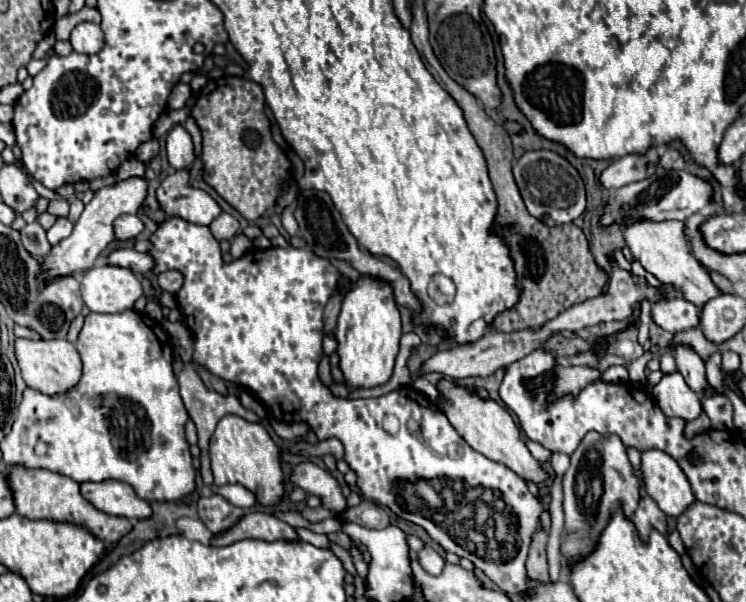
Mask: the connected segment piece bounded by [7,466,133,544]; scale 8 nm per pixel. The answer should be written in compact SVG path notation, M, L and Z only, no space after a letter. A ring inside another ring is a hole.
M15 466L9 470L7 480L9 480L9 486L13 490L17 514L21 514L29 520L53 520L53 522L81 524L93 536L97 536L99 540L109 542L109 544L119 542L133 528L131 520L119 518L119 516L109 516L109 514L97 510L91 502L87 502L83 498L79 484L63 474L55 474L49 470L23 470L21 466Z

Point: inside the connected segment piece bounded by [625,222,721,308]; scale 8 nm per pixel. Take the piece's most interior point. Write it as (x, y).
(661, 248)

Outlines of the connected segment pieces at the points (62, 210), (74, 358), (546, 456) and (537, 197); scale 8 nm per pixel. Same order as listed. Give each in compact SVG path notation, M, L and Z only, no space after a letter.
M51 200L49 206L47 206L47 212L55 214L55 216L67 216L69 204L67 204L67 200Z
M17 338L15 354L21 366L23 380L29 388L47 394L47 396L61 396L75 388L83 376L83 362L77 348L67 340L25 340Z
M527 440L527 446L529 446L529 450L533 452L533 456L535 456L539 462L549 462L549 460L551 460L551 452L549 452L547 448L539 446L537 442L531 442L531 440Z
M525 152L515 162L515 182L531 216L547 226L569 224L585 212L585 186L579 172L557 152Z

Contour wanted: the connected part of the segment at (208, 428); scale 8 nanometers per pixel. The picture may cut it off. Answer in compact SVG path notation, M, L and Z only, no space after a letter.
M189 362L183 364L183 370L181 370L181 374L179 374L179 386L181 386L183 404L185 404L187 412L189 412L189 418L195 422L197 434L199 434L199 448L201 448L201 478L203 478L203 484L205 484L207 488L211 488L211 486L213 486L213 474L211 474L211 468L209 468L209 454L207 454L207 446L209 446L209 444L207 444L207 440L213 436L217 422L219 422L227 412L229 412L229 414L239 414L239 416L243 416L245 420L251 420L251 422L263 422L263 418L259 418L255 412L243 408L241 402L239 402L235 396L231 396L231 394L229 394L227 398L223 398L223 396L219 396L217 392L209 392L209 390L205 388L205 384L201 382L199 374L195 372L195 368L193 368Z

